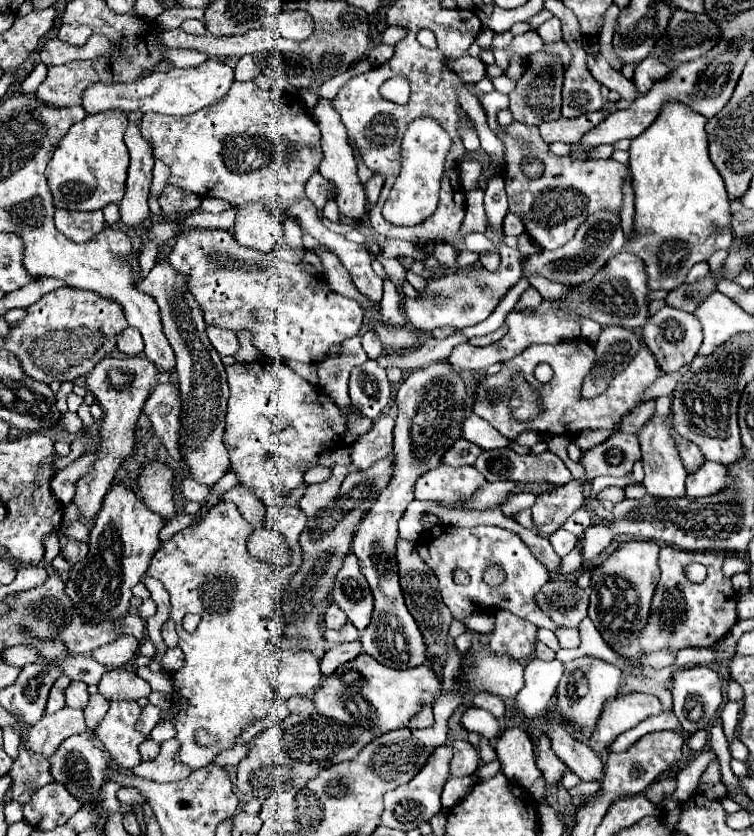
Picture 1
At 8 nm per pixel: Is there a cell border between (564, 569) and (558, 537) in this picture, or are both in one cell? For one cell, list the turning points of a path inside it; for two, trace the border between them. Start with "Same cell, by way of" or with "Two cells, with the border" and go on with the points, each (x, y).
Two cells, with the border (561, 558), (565, 557), (565, 555), (568, 555), (576, 547), (576, 544), (579, 543)

